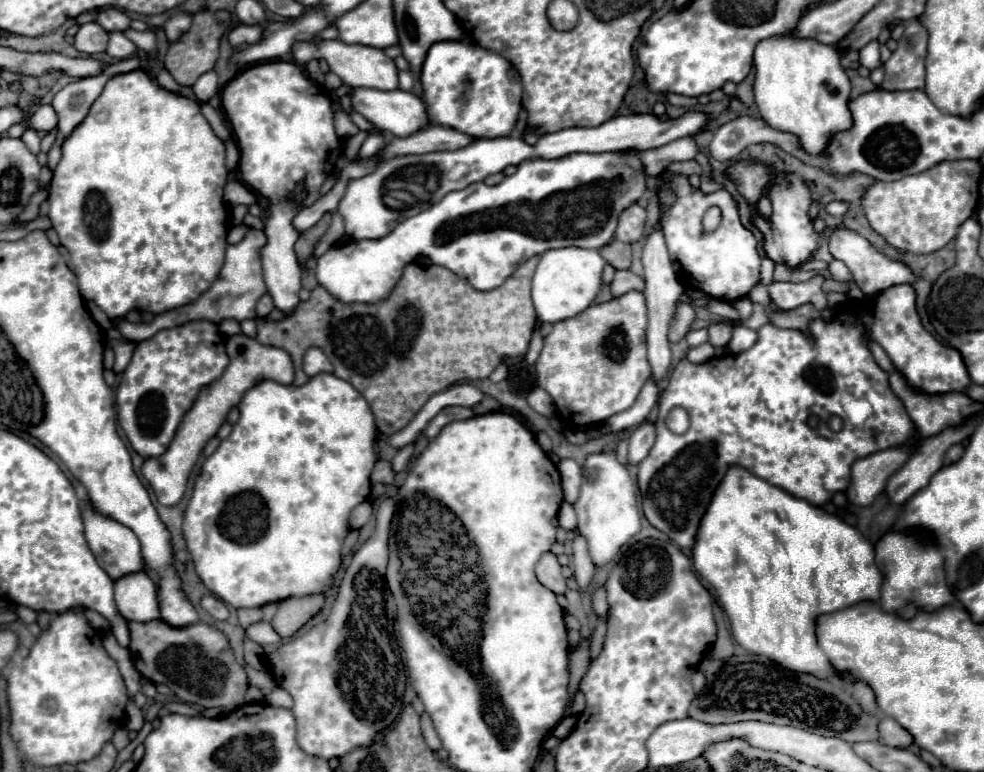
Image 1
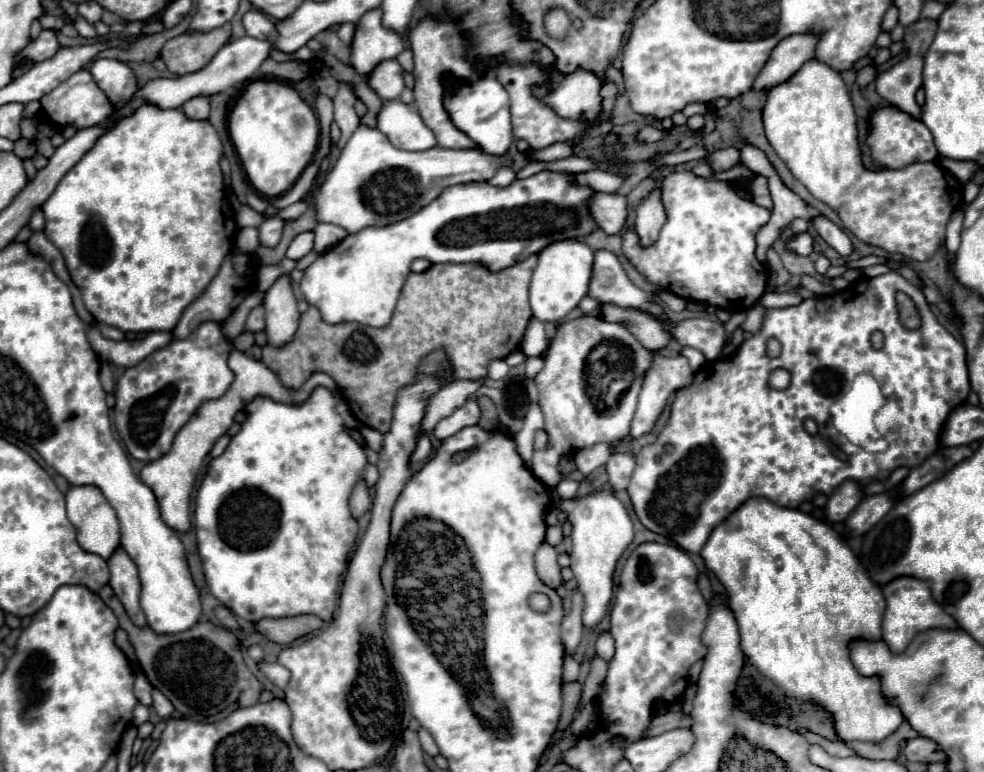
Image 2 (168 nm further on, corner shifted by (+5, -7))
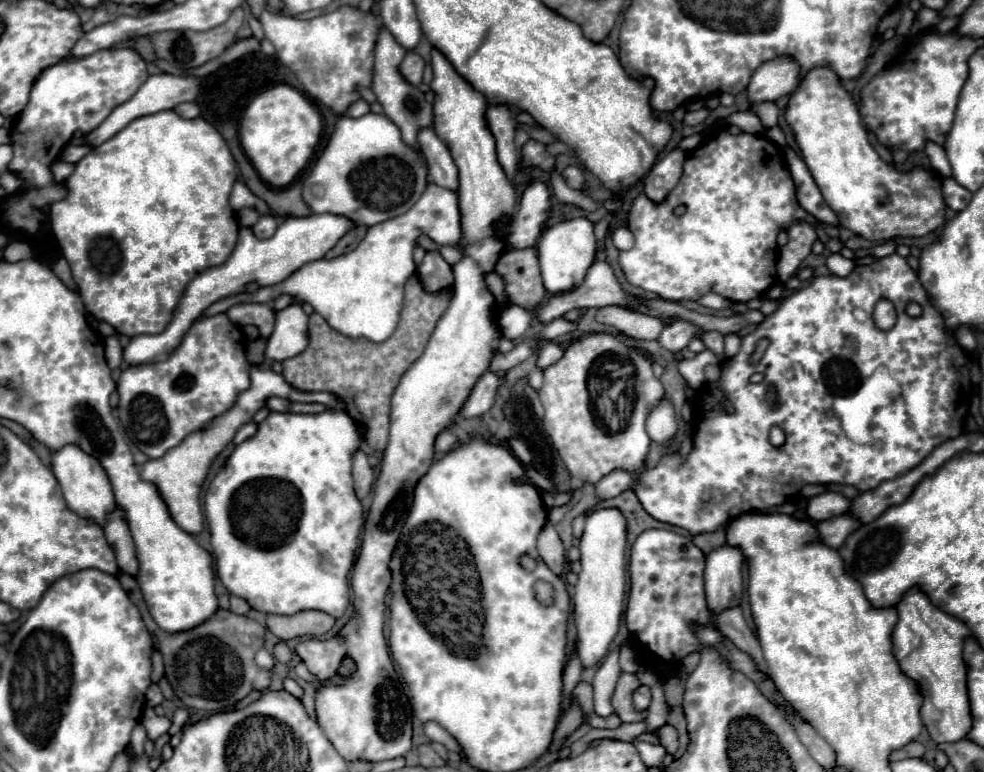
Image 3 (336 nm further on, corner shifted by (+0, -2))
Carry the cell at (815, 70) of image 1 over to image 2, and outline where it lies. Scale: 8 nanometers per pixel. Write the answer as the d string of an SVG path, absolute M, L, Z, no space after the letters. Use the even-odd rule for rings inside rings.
M818 60L806 62L790 82L774 86L766 94L766 104L762 110L762 124L770 146L784 160L788 170L796 180L800 180L812 196L834 208L844 222L844 226L862 242L878 246L892 254L902 254L906 260L924 262L930 260L942 246L946 224L950 214L964 204L964 186L950 172L946 172L938 162L916 162L904 170L880 170L868 172L860 160L858 128L852 100L842 76Z

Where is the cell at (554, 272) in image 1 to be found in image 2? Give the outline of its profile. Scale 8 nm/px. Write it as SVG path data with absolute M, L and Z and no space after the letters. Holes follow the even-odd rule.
M562 240L546 246L538 254L538 266L530 282L530 306L534 318L542 322L560 322L570 310L574 310L580 300L588 294L590 278L594 266L594 252L578 240Z

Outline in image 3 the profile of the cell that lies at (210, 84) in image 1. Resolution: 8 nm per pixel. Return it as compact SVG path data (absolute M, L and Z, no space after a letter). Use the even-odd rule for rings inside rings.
M181 103L173 111L179 113L183 119L195 119L195 117L199 117L199 107L195 103Z

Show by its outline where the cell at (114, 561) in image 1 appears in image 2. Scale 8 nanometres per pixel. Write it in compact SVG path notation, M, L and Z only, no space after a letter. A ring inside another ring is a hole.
M70 486L68 494L66 494L66 512L68 512L68 520L76 528L78 544L86 552L98 554L100 558L108 560L110 554L114 554L114 546L120 546L120 524L118 524L116 512L112 510L112 506L106 502L106 498L102 496L102 492L98 488Z

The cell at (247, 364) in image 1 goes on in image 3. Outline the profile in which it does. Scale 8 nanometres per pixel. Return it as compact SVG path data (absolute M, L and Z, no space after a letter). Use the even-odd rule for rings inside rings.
M251 367L251 387L247 391L243 391L237 397L237 403L221 417L217 417L207 429L203 431L195 431L191 433L181 445L173 447L171 451L167 451L161 459L149 459L143 467L141 467L141 479L153 483L159 493L161 499L165 501L171 519L187 533L197 535L203 529L203 515L199 509L199 491L201 485L209 473L209 467L213 463L213 459L233 441L237 429L245 423L249 423L253 419L253 415L265 407L269 397L283 397L289 401L299 401L299 403L321 403L329 409L345 409L343 403L331 395L331 393L301 393L295 387L287 385L287 381L283 381L283 375L271 371L271 369L259 369L259 367Z

